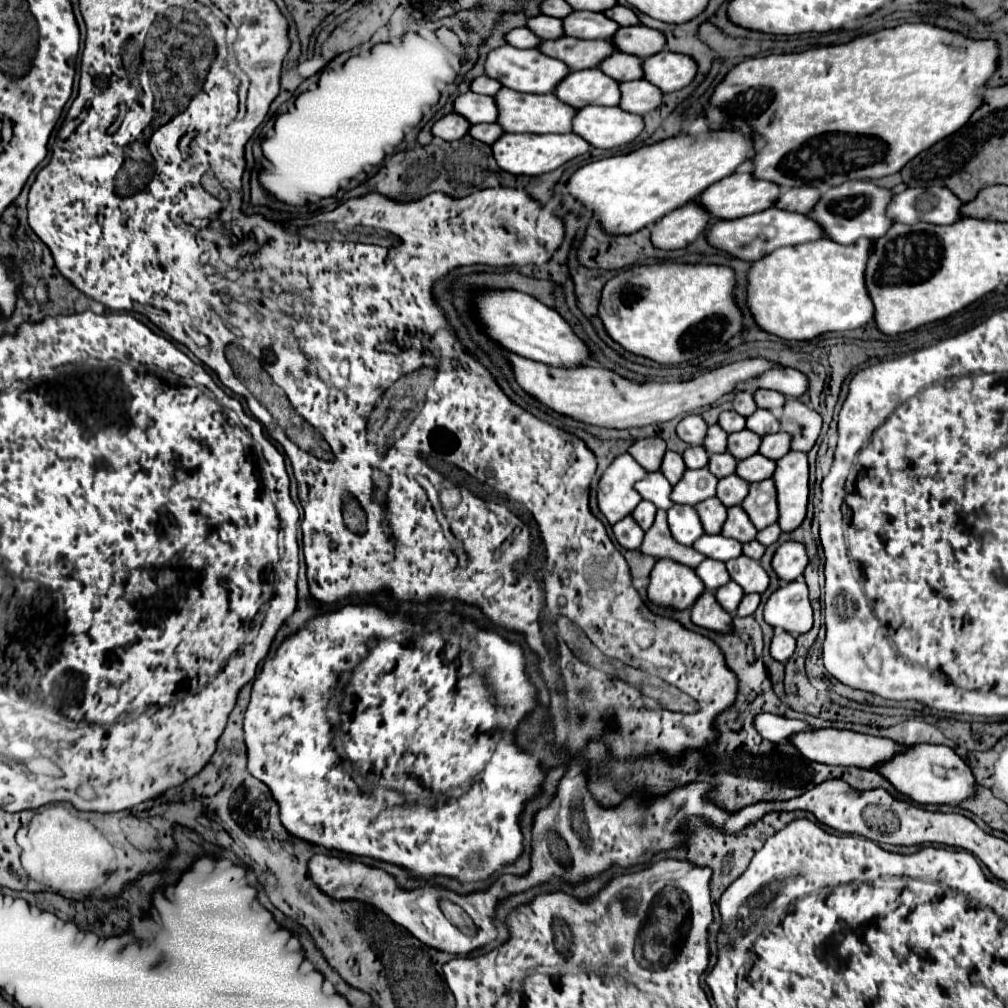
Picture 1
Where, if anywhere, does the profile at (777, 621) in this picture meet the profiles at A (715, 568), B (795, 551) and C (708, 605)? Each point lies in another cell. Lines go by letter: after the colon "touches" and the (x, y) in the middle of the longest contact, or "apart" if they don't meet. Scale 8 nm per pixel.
A: apart
B: touches (791, 581)
C: apart

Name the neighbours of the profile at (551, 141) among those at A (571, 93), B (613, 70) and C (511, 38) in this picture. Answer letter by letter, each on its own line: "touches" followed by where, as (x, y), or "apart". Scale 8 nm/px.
A: apart
B: apart
C: apart

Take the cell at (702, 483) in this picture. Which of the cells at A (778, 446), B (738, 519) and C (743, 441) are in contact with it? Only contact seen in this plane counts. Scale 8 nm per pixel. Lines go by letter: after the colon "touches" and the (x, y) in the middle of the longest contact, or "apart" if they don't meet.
A: apart
B: apart
C: apart

